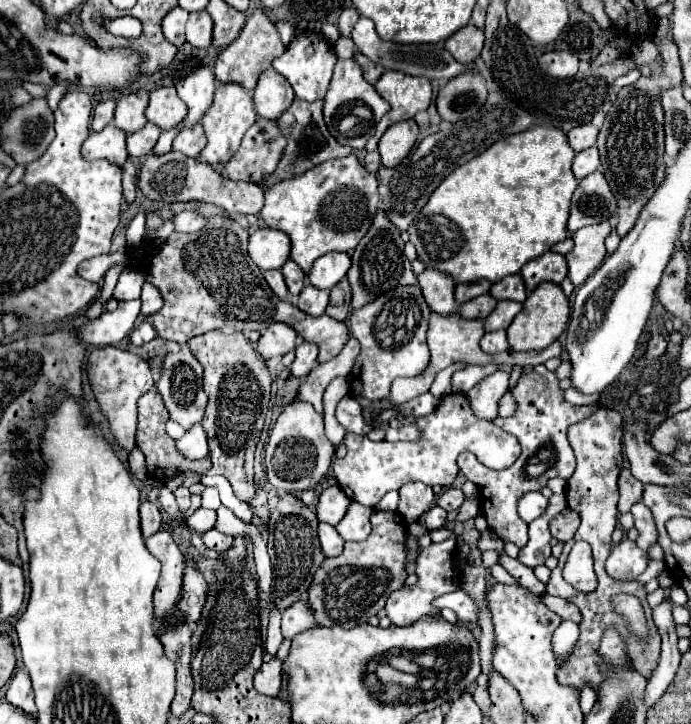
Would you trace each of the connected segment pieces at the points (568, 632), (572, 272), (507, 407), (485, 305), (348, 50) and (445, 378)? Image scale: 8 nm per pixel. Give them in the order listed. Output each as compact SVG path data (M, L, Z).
M561 621L561 625L555 629L553 633L553 653L557 659L557 665L561 665L563 661L569 659L569 655L573 653L575 645L579 639L579 627L573 621Z
M609 221L589 225L589 227L583 227L583 229L575 231L575 235L573 235L575 247L565 255L567 265L569 265L569 279L575 287L583 285L585 279L591 273L595 273L595 269L605 259L603 241L609 233L611 233Z
M510 392L505 393L505 395L501 397L501 401L499 401L499 409L498 409L499 416L507 417L509 413L513 415L515 413L516 407L517 406L515 400L511 395L511 393Z
M485 293L485 295L475 297L473 301L467 301L465 305L461 305L459 313L465 319L485 319L495 309L495 305L497 305L495 297L491 297L489 293Z
M339 37L333 47L335 47L335 53L337 53L341 59L353 57L353 53L355 53L355 45L353 45L353 41L351 41L349 37Z
M449 365L449 369L443 369L437 377L435 377L435 381L433 381L433 385L431 385L431 393L439 399L439 397L443 397L445 393L449 393L451 391L451 375L455 373L455 371L459 371L459 369L465 369L467 365Z

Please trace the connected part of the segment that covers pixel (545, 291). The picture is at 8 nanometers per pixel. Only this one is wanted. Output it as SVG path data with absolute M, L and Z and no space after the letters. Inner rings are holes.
M541 283L535 291L529 293L527 301L523 303L521 313L513 319L513 323L507 329L509 345L515 351L531 351L531 349L545 349L549 347L567 327L567 317L569 317L569 301L563 295L561 287L555 283Z

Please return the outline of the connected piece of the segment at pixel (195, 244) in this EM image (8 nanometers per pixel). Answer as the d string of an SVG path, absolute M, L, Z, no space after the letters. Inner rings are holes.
M211 217L197 233L171 233L171 237L157 247L151 257L145 279L153 283L163 295L163 309L147 319L153 323L159 337L165 341L187 343L191 337L213 329L263 329L271 321L291 325L305 341L319 345L319 362L339 355L349 339L349 329L343 321L329 315L311 317L295 305L281 301L269 289L261 269L247 253L249 233L229 217Z

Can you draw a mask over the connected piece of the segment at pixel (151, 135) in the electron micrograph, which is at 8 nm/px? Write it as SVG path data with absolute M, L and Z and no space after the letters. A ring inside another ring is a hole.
M147 123L143 129L135 131L133 135L127 135L127 151L131 157L145 157L151 153L159 139L161 129L153 123Z

